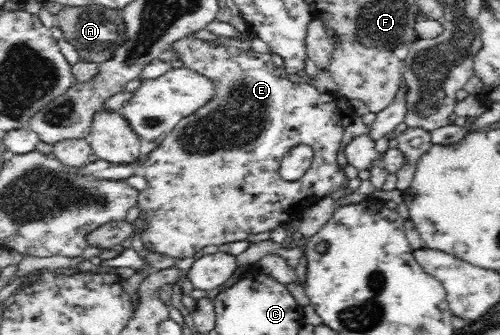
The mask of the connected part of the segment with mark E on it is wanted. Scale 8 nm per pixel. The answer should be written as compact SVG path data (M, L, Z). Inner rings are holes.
M186 35L178 41L174 41L171 47L174 53L178 55L178 59L182 61L185 68L191 69L200 75L208 78L213 85L213 94L210 101L205 103L188 117L184 117L178 122L165 136L165 138L148 153L143 159L142 168L140 172L145 177L147 187L137 197L136 206L140 209L140 214L144 214L144 218L148 220L148 227L146 231L142 231L141 239L144 247L150 252L166 255L175 259L182 259L192 257L196 252L203 248L216 245L222 246L225 243L232 243L233 241L247 240L250 235L262 233L263 231L273 230L278 225L285 225L293 218L302 216L302 211L308 207L310 203L317 202L330 193L343 189L346 191L348 185L348 178L345 176L343 168L336 162L338 159L338 149L342 143L342 134L344 128L348 126L354 118L354 112L347 98L342 95L333 93L320 93L315 87L308 83L294 83L288 79L288 72L283 66L276 66L269 53L258 53L258 51L244 51L238 47L226 47L226 45L218 45L218 43L211 43L211 41L202 41L196 35ZM297 145L310 145L314 152L314 159L311 166L304 172L302 177L294 181L286 181L281 178L279 174L281 161L293 147Z

